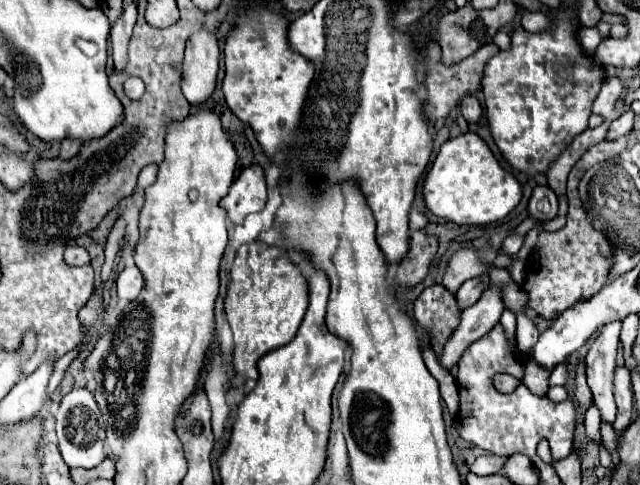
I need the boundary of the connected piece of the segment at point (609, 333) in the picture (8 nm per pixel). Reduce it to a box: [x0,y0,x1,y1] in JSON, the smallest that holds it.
[586,323,622,425]

